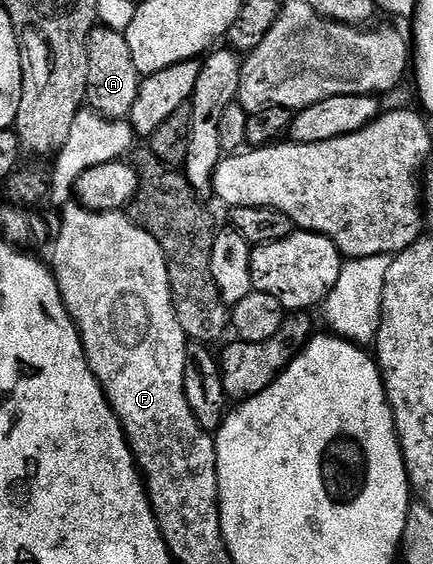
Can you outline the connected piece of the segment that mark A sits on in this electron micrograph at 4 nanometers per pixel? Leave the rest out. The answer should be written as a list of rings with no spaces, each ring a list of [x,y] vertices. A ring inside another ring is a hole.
[[[104,26],[91,30],[86,44],[86,105],[109,121],[122,121],[131,113],[140,81],[141,75],[133,64],[126,35]]]

